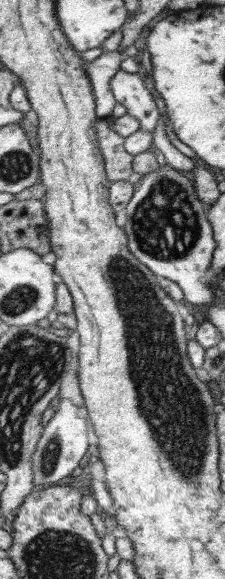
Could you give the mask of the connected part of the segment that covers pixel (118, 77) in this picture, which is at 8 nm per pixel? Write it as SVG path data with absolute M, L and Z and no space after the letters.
M119 69L112 80L111 90L119 103L141 123L141 129L155 130L159 122L159 108L153 94L137 73Z

